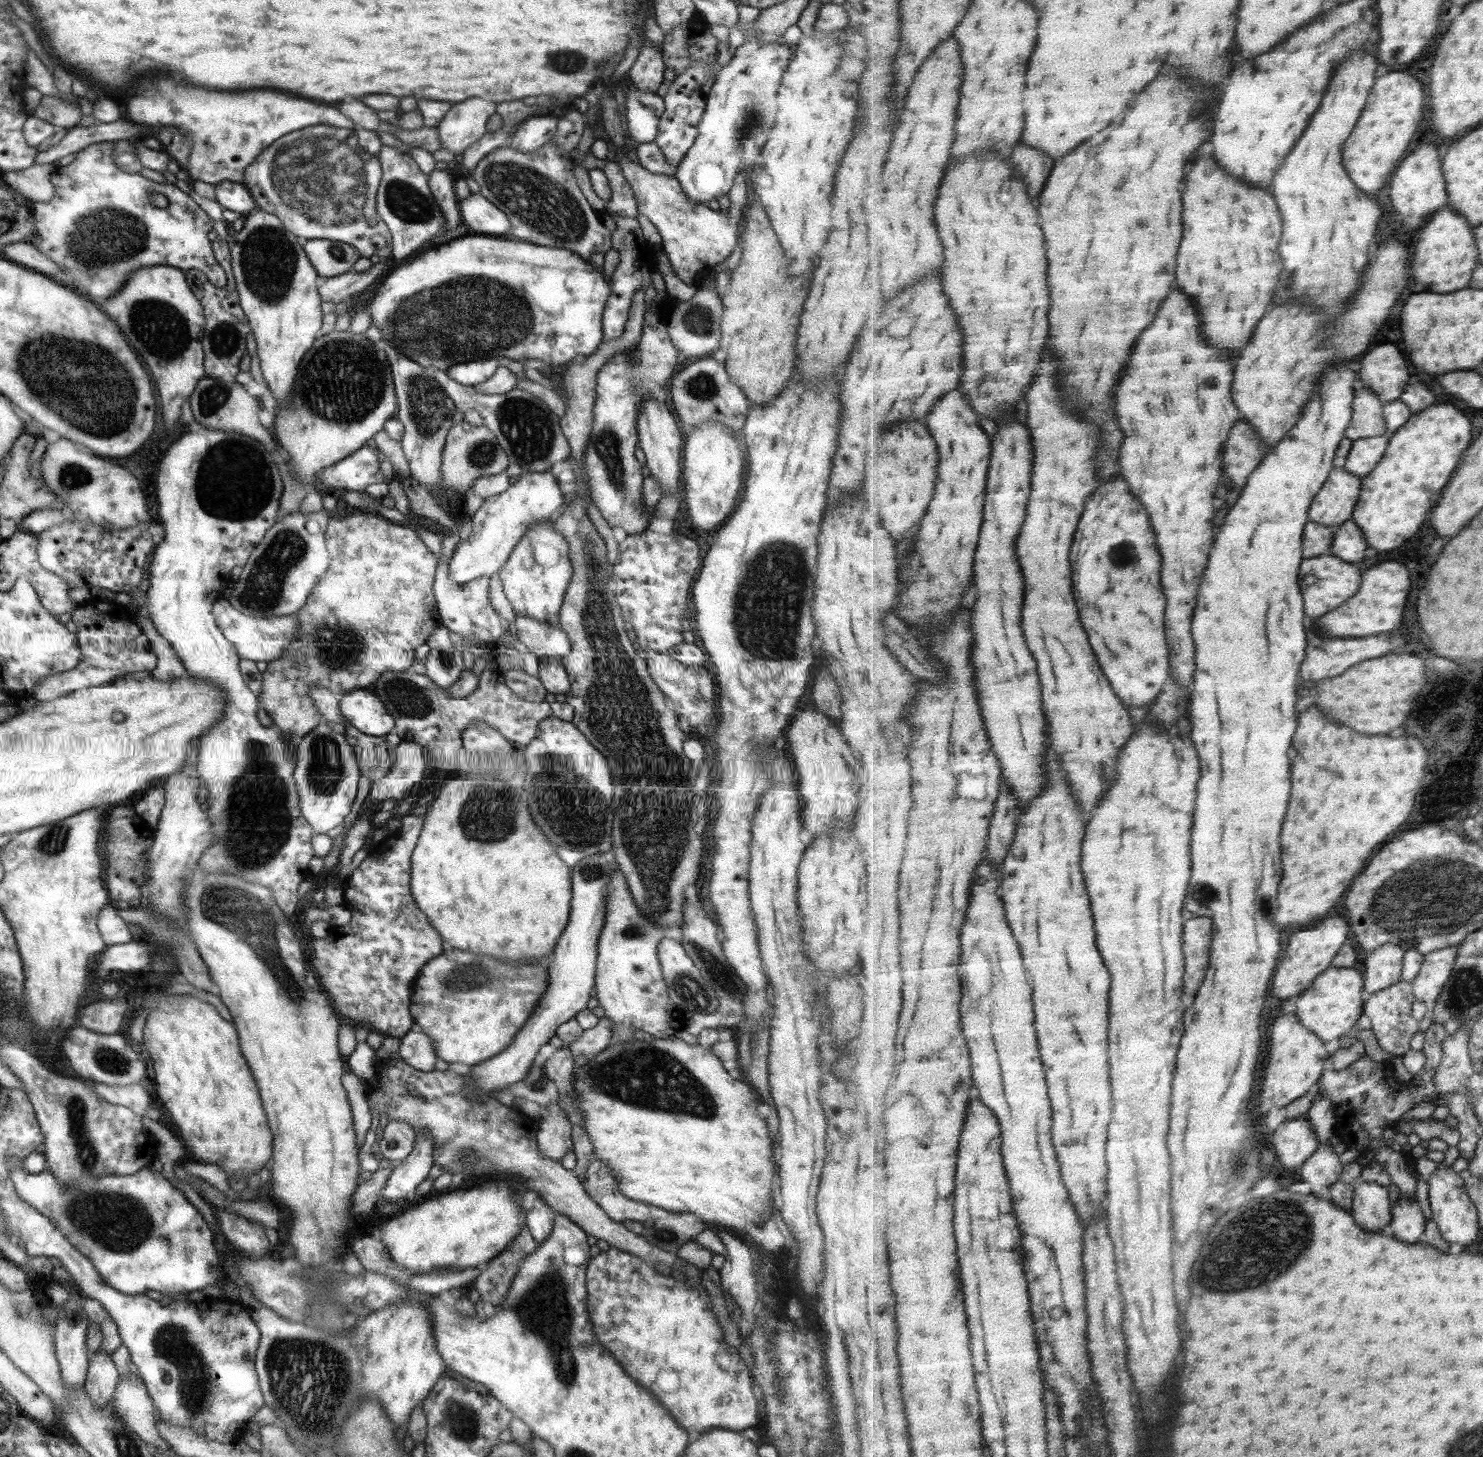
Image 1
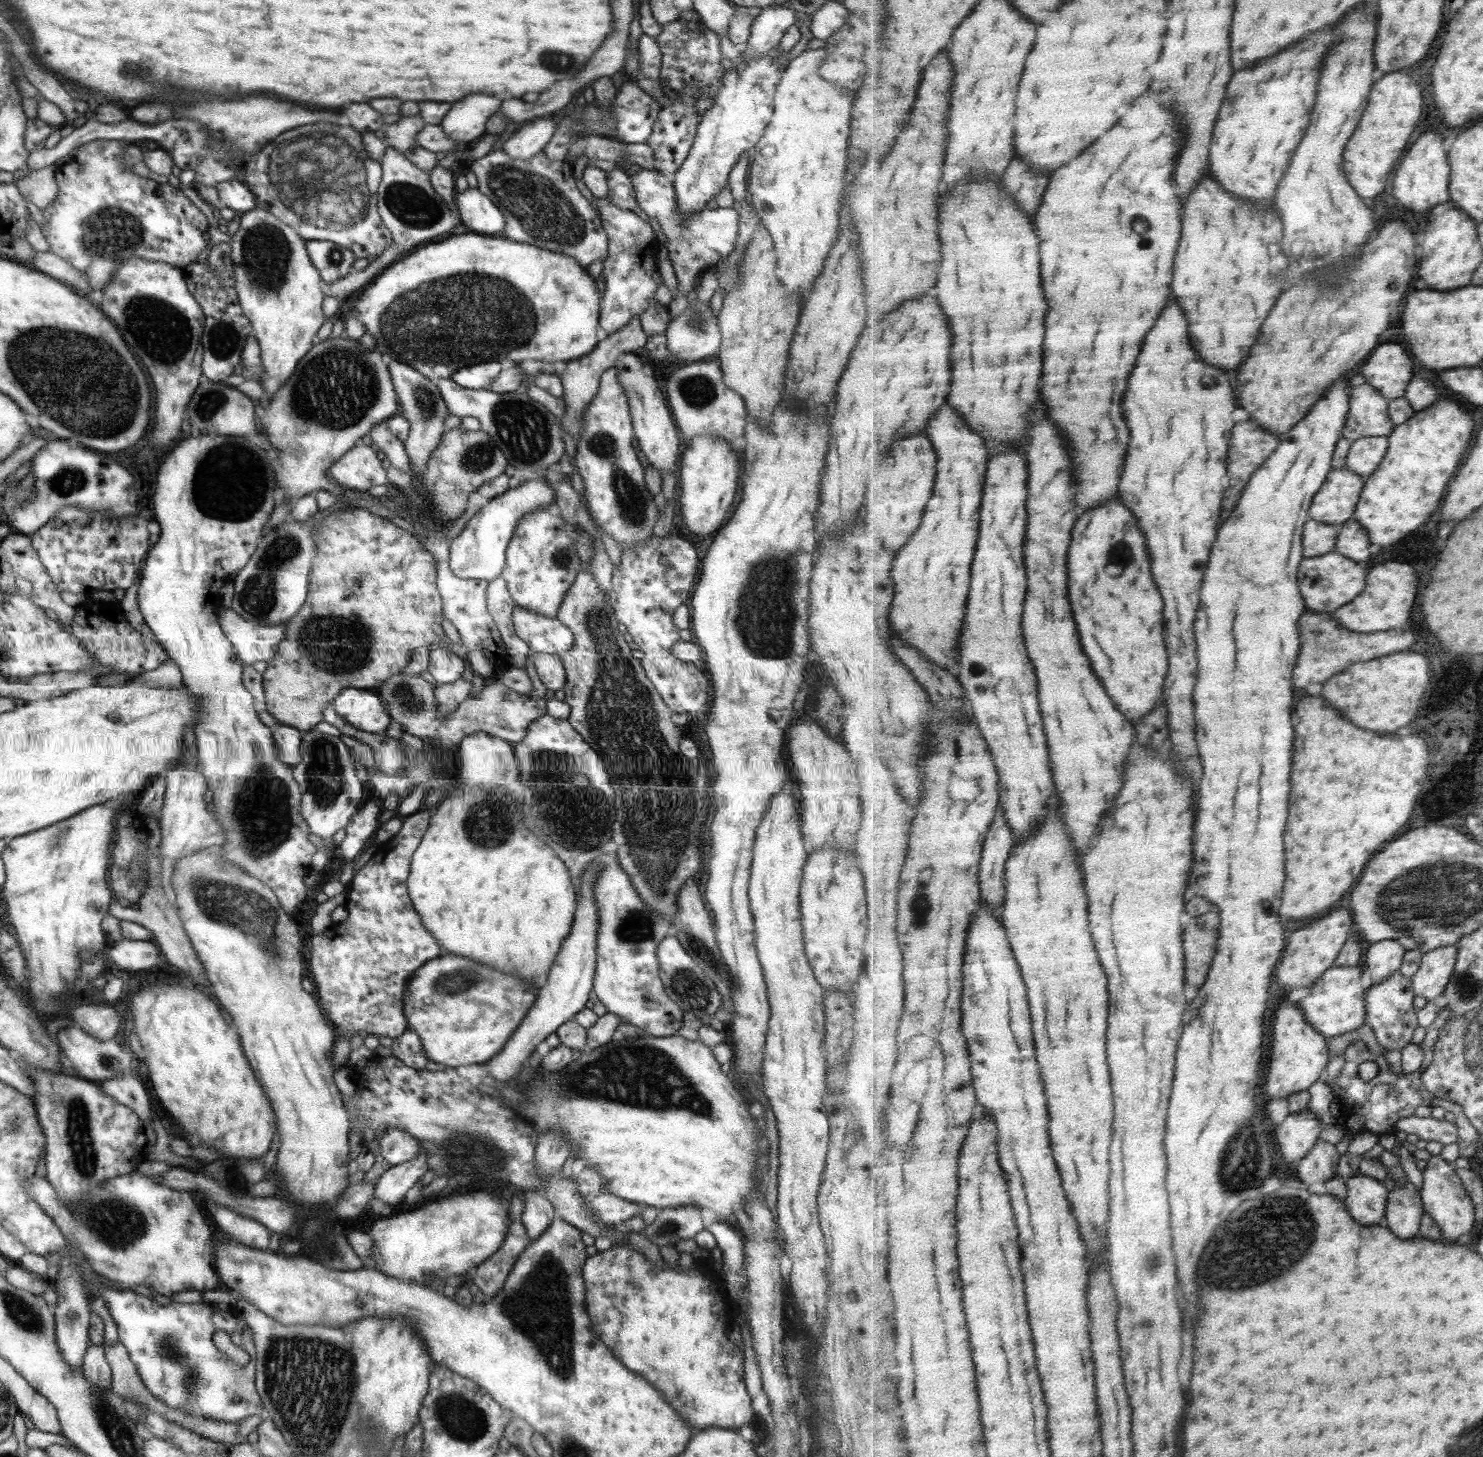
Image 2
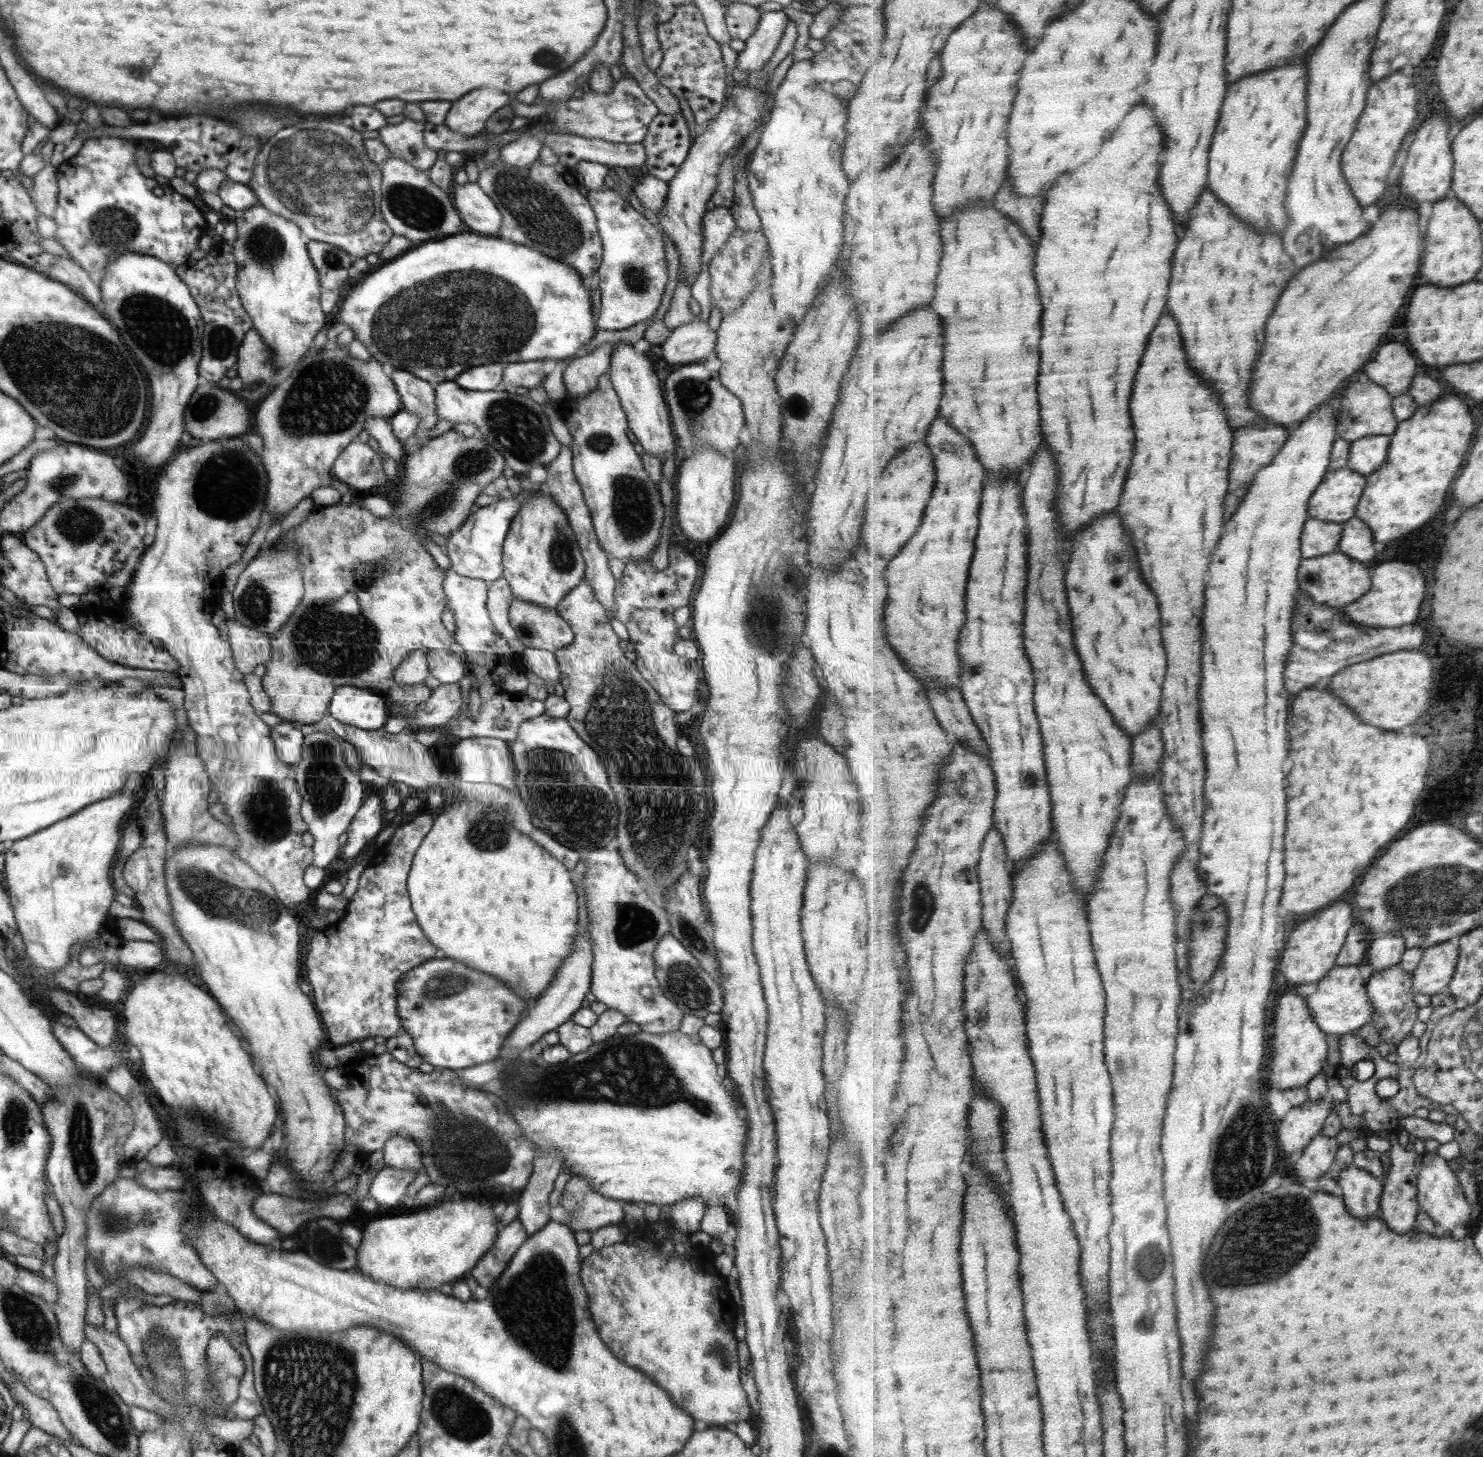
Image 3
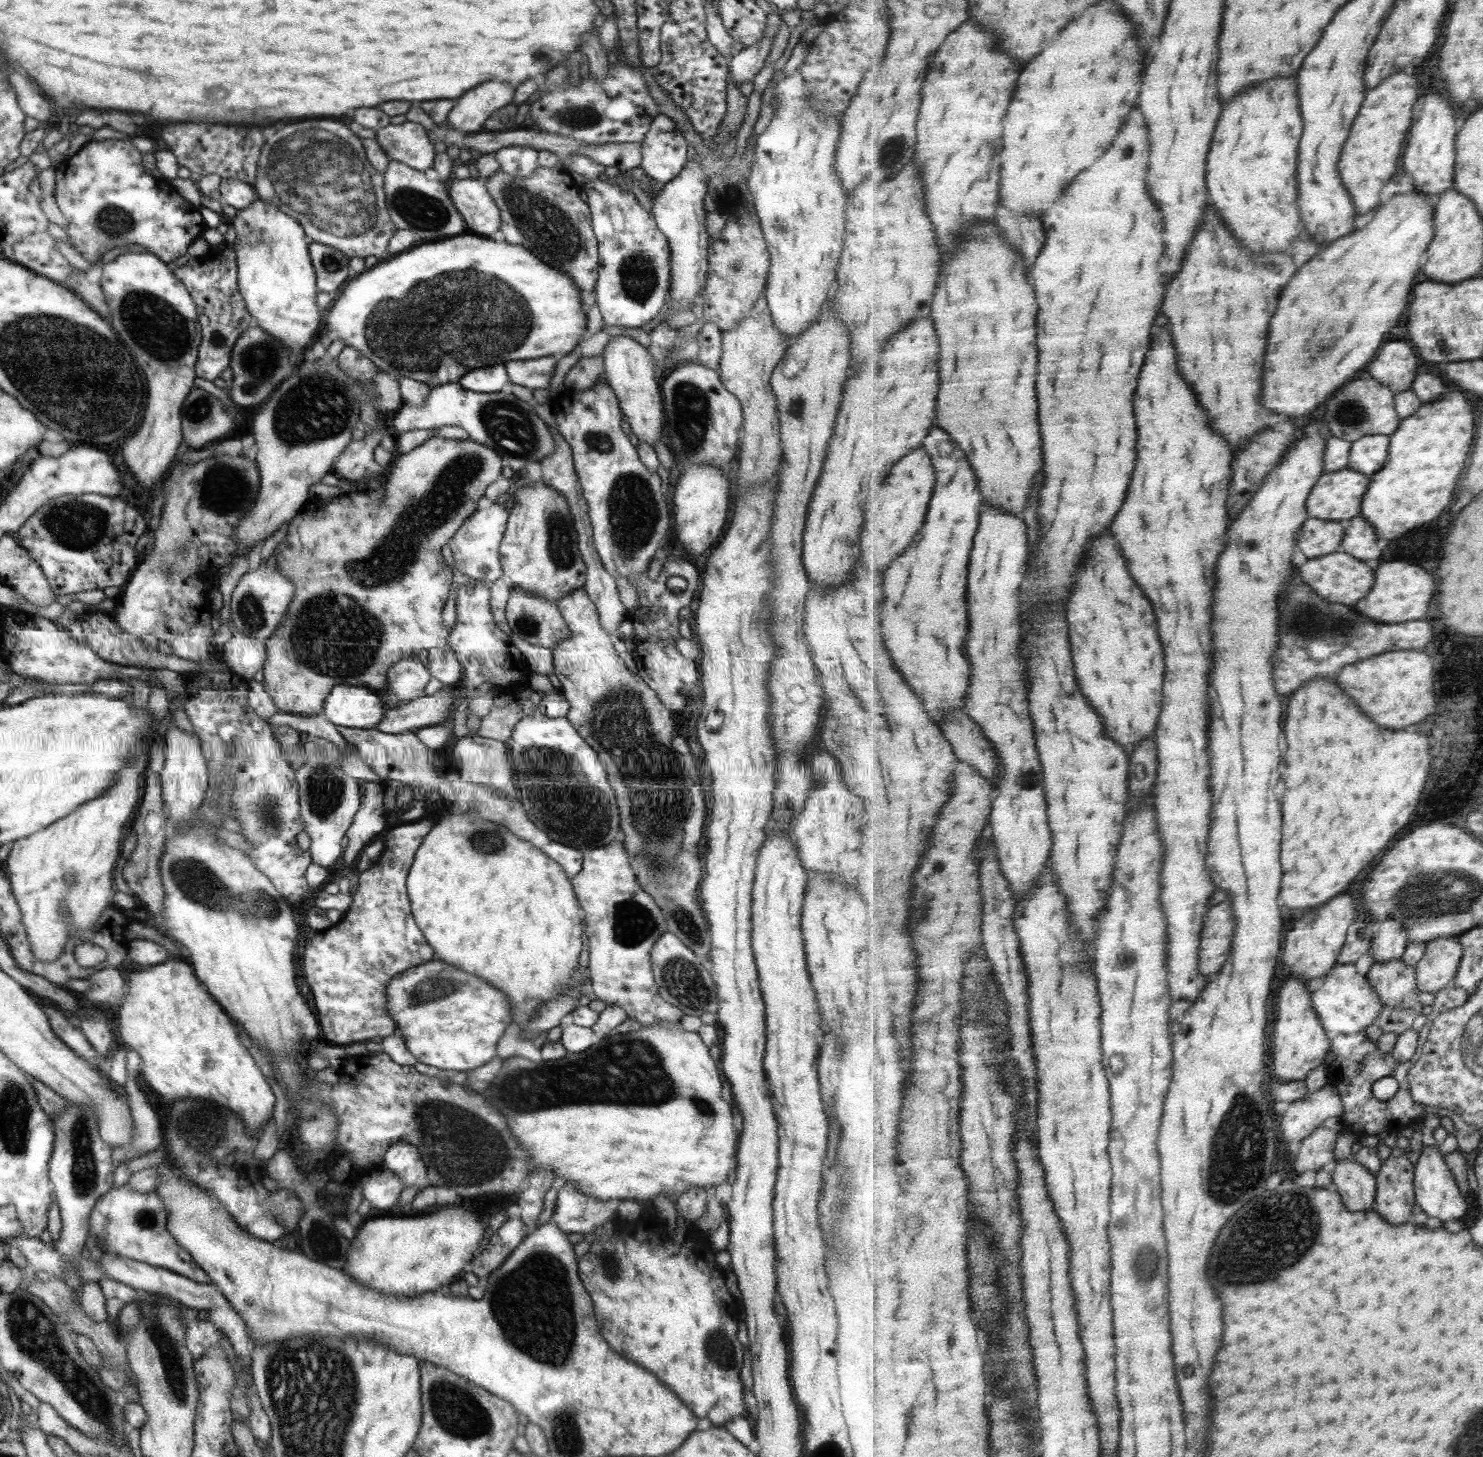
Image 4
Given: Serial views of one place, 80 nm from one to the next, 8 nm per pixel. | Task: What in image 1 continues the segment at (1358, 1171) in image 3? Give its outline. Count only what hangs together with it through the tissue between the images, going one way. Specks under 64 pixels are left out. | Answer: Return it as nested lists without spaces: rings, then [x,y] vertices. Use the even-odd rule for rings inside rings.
[[[1365,1180],[1355,1186],[1355,1191],[1352,1213],[1359,1225],[1368,1231],[1389,1231],[1395,1214],[1388,1187]]]

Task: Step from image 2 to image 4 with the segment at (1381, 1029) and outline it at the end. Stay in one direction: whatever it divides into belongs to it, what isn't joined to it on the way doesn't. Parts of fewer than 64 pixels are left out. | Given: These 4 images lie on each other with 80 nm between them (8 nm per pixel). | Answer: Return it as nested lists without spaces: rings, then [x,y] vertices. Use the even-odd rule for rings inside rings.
[[[1404,958],[1392,962],[1376,961],[1370,974],[1367,975],[1380,994],[1384,1002],[1384,1010],[1380,1015],[1376,1025],[1380,1026],[1384,1032],[1394,1032],[1397,1036],[1410,1030],[1420,1014],[1424,1014],[1422,999],[1423,990],[1420,988],[1419,974],[1416,968],[1411,967]]]

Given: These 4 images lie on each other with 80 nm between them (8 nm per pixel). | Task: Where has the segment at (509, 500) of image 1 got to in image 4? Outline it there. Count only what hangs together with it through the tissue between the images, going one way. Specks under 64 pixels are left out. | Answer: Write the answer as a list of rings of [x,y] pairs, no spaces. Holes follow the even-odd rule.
[[[492,503],[485,510],[477,509],[456,531],[456,534],[448,542],[455,560],[455,567],[469,576],[471,580],[495,582],[503,576],[503,568],[500,562],[499,548],[507,525],[509,512],[503,505]]]

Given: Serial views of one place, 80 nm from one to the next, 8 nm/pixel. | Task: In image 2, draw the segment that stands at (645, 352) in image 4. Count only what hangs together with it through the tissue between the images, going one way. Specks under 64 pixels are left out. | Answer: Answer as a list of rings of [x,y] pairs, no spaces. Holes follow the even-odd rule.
[[[627,352],[622,353],[620,364],[614,368],[618,371],[620,386],[627,398],[633,433],[642,452],[661,474],[668,470],[677,473],[683,449],[679,430],[675,425],[675,420],[672,419],[662,391],[654,384],[656,378],[649,370],[647,362],[634,352]]]

